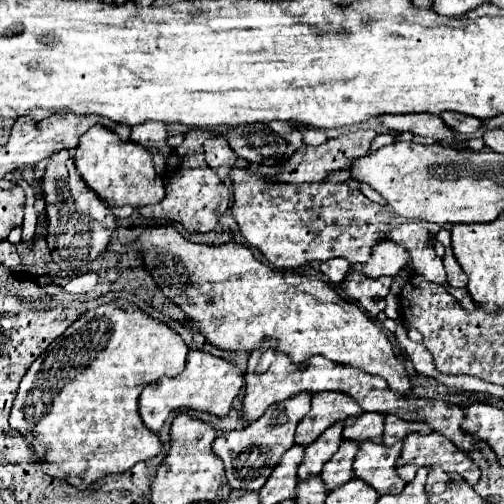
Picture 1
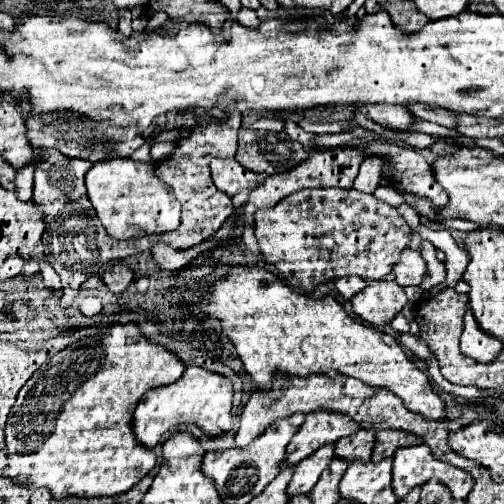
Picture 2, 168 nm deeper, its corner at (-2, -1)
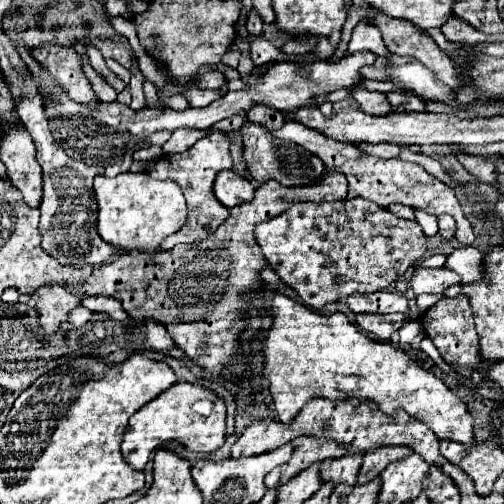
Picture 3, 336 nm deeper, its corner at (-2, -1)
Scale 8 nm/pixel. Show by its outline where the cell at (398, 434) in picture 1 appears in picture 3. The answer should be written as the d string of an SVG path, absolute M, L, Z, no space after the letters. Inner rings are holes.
M390 446L390 448L374 448L374 452L366 452L356 482L364 484L364 482L376 478L390 462L400 460L404 456L410 456L410 454L412 454L410 448L394 448L394 446Z

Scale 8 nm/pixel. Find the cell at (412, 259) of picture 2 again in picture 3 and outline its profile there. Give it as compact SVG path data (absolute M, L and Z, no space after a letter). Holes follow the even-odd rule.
M414 268L412 278L410 278L410 288L414 290L414 294L440 294L444 292L448 286L452 284L460 284L460 278L450 272L448 268Z

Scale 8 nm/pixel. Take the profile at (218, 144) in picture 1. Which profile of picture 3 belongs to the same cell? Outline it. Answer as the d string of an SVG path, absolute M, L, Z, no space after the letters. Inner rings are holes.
M220 170L214 180L214 196L228 208L252 200L254 192L254 182L246 176L238 176L234 170Z

